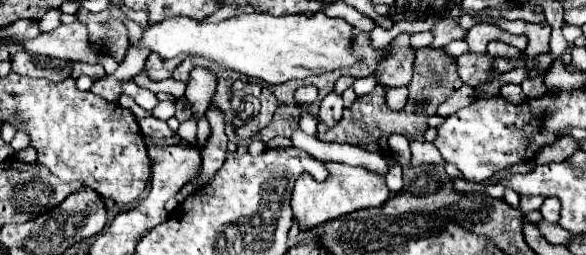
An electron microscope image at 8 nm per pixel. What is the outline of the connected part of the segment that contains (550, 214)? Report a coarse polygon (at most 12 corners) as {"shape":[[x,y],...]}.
{"shape":[[548,197],[540,207],[546,221],[560,219],[560,199]]}

